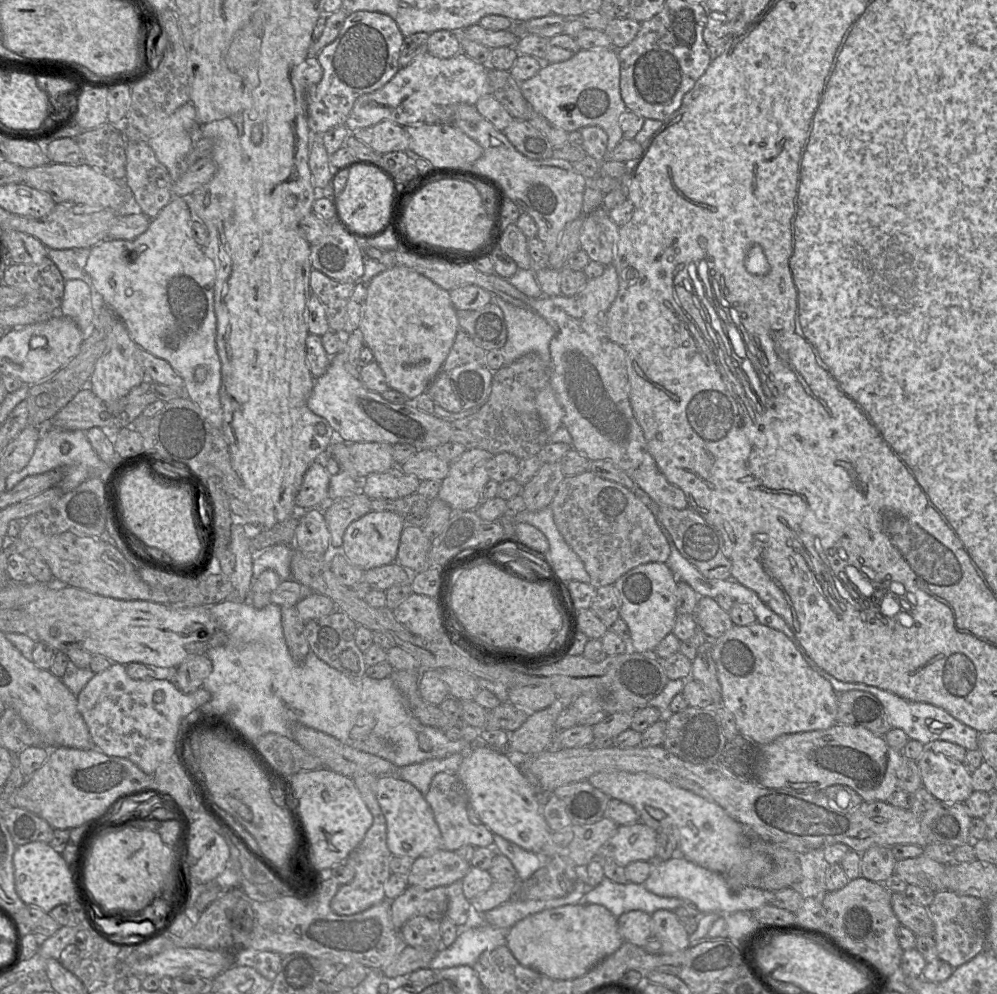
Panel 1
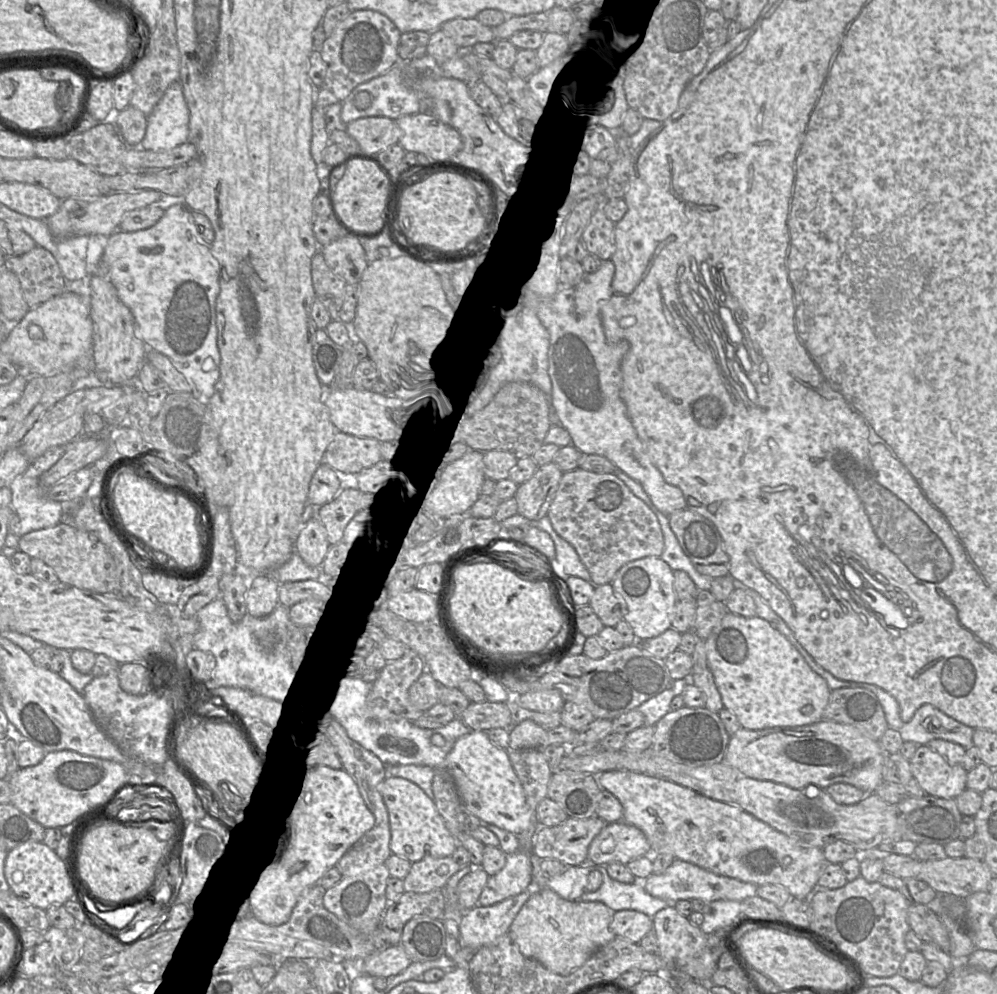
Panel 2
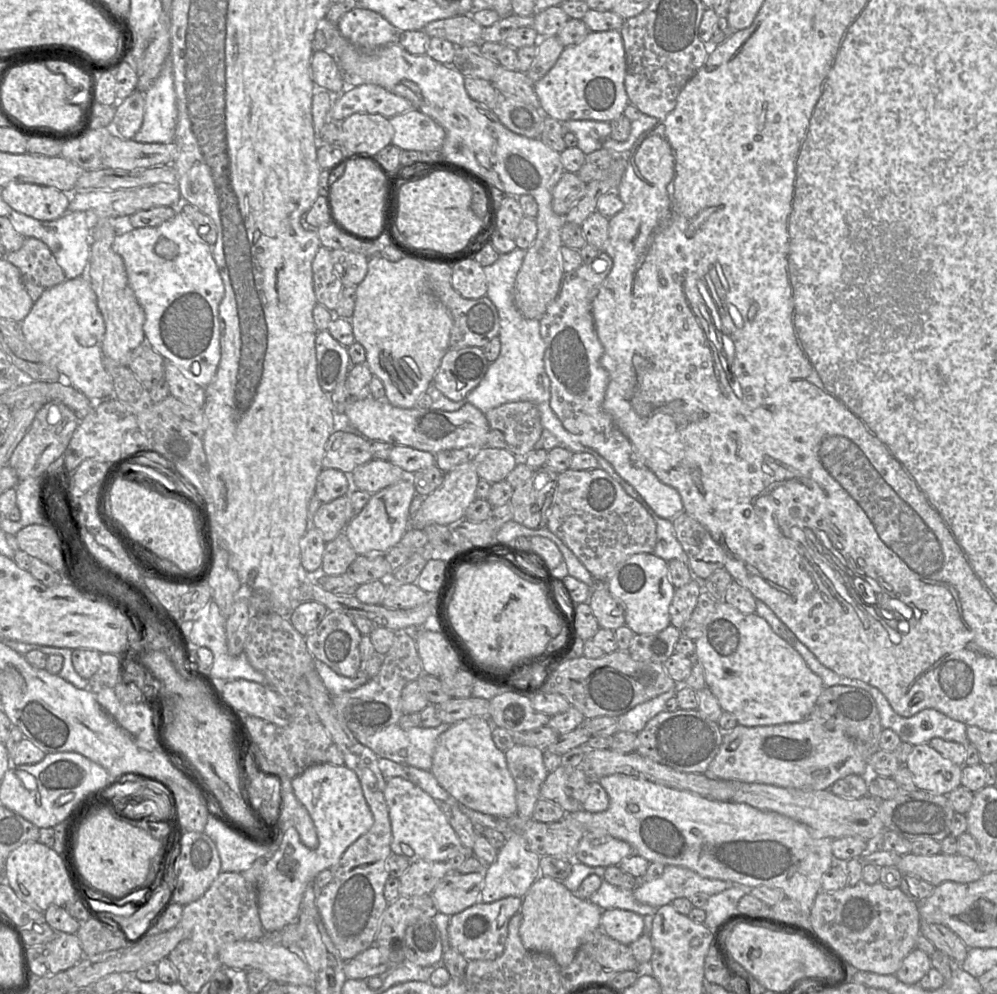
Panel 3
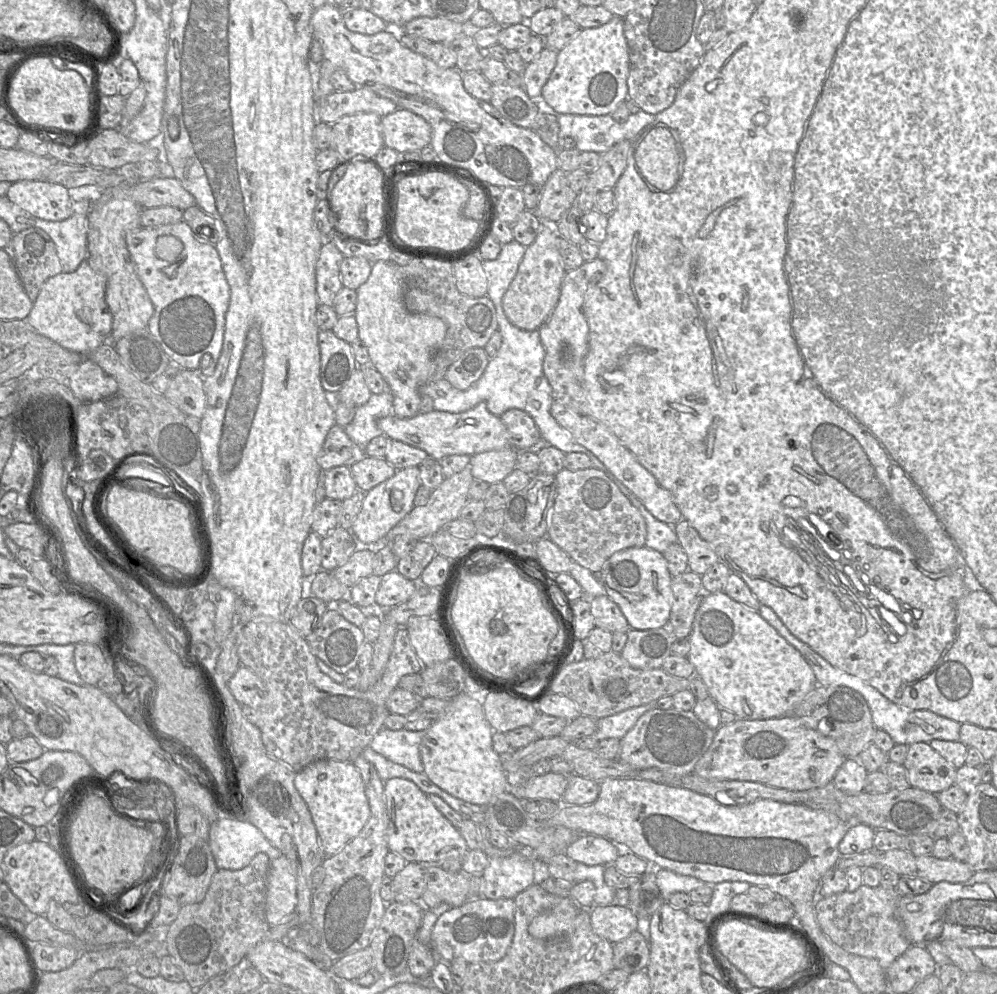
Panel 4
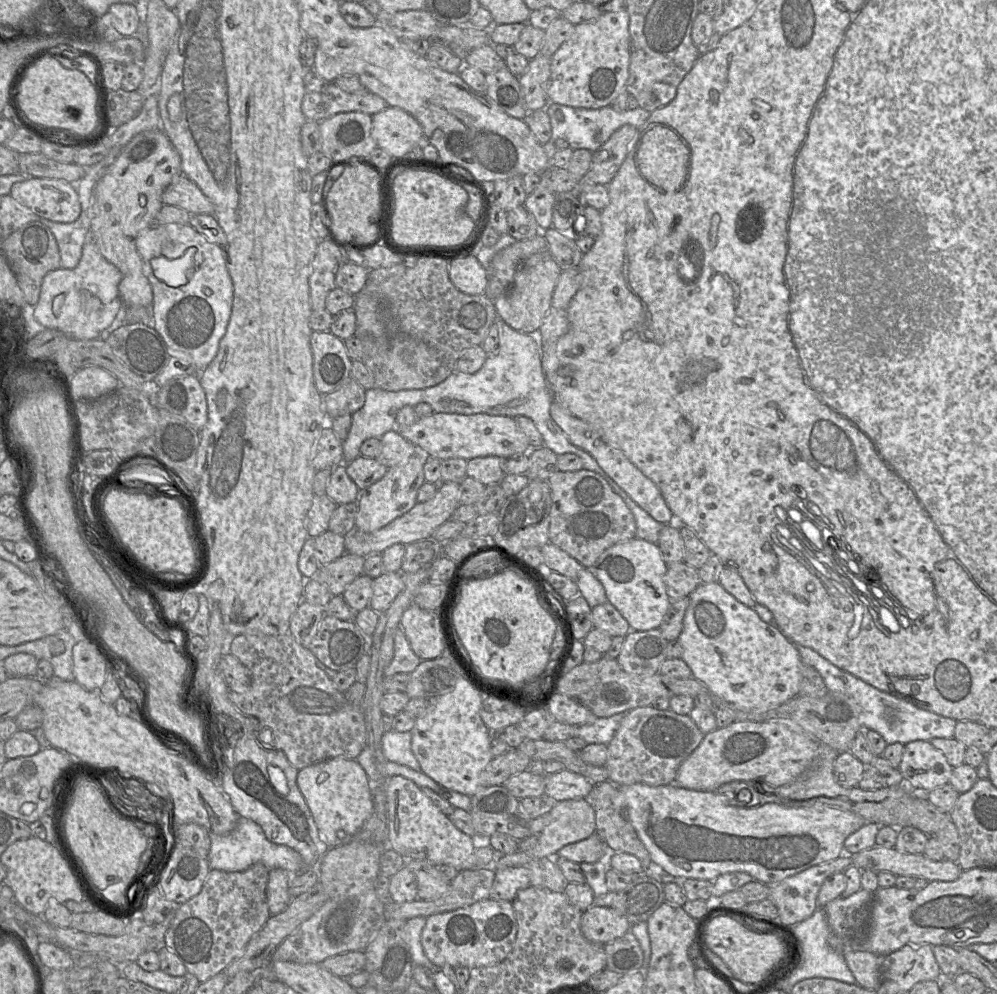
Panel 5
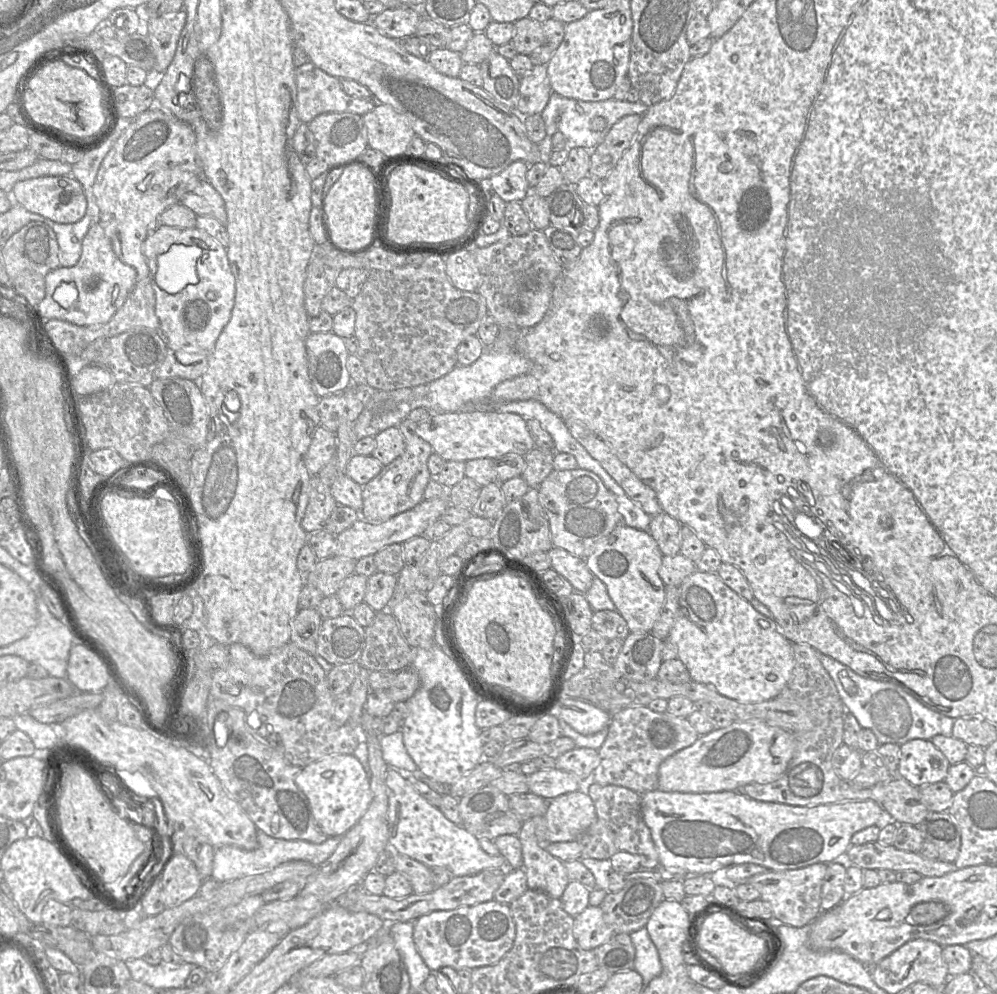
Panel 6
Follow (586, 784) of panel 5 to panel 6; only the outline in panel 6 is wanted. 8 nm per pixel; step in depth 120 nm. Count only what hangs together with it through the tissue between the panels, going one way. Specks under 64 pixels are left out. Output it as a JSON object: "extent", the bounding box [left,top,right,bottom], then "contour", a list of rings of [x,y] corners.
{"extent":[526,768,587,801],"contour":[[[557,768],[539,769],[531,775],[527,775],[526,781],[529,787],[529,792],[541,796],[548,801],[563,794],[578,791],[581,788],[581,783],[587,783],[582,782],[575,775]]]}

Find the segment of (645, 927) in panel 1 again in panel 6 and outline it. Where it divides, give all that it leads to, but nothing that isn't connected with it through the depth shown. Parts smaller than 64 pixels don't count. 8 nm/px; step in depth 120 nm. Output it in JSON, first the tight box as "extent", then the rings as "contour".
{"extent":[573,906,615,950],"contour":[[[588,906],[574,917],[573,935],[584,950],[594,950],[615,934],[605,922],[605,914],[600,906]]]}

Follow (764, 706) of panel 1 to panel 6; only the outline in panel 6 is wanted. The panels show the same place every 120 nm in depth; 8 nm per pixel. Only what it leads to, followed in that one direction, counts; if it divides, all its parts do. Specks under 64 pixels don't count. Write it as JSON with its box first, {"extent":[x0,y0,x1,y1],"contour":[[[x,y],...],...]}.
{"extent":[667,570,794,703],"contour":[[[696,570],[679,586],[679,601],[678,608],[675,613],[675,622],[667,639],[676,645],[678,659],[685,665],[693,681],[705,684],[707,686],[712,686],[719,694],[740,703],[761,703],[776,698],[789,682],[792,670],[794,668],[792,643],[783,635],[773,618],[767,618],[757,612],[749,601],[746,601],[731,590],[721,580],[717,572],[701,572]]]}

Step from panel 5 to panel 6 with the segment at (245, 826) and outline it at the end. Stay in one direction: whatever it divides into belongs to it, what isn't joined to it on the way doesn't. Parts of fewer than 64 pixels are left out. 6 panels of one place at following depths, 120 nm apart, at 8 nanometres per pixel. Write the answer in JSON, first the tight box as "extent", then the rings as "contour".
{"extent":[211,829,341,882],"contour":[[[257,829],[258,847],[254,850],[244,850],[232,845],[215,848],[211,878],[218,882],[228,882],[245,876],[269,872],[277,866],[290,861],[307,861],[318,867],[333,854],[341,837],[328,837],[325,842],[315,844],[303,840],[273,838]]]}

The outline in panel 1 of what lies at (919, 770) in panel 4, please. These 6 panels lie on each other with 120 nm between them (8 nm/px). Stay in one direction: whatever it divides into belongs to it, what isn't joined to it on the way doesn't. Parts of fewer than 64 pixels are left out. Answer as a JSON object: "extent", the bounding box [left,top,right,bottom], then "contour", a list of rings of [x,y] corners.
{"extent":[917,748,974,803],"contour":[[[926,748],[917,759],[922,786],[938,801],[964,803],[974,791],[971,774],[961,762]]]}

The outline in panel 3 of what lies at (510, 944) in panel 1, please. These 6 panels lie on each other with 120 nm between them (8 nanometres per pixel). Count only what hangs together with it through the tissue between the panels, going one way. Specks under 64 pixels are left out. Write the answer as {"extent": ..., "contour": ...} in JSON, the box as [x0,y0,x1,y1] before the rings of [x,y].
{"extent":[519,876,602,967],"contour":[[[540,876],[522,898],[522,922],[519,935],[523,946],[530,951],[550,955],[561,967],[569,966],[580,946],[600,929],[602,909],[581,899],[561,881]]]}

